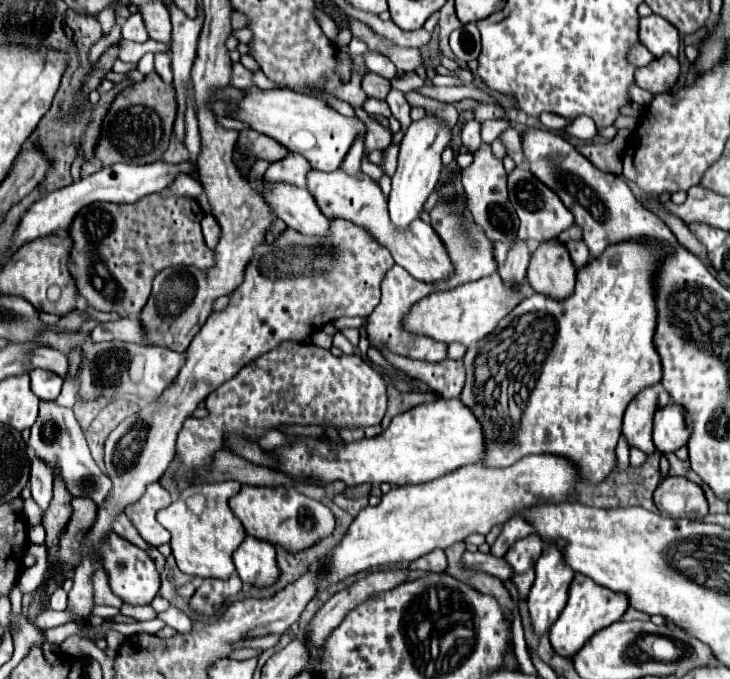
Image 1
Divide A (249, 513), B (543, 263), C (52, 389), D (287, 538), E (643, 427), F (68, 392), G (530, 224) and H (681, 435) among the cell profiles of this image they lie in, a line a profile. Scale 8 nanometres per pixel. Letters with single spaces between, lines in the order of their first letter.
A D
B
C
E
F
G
H

